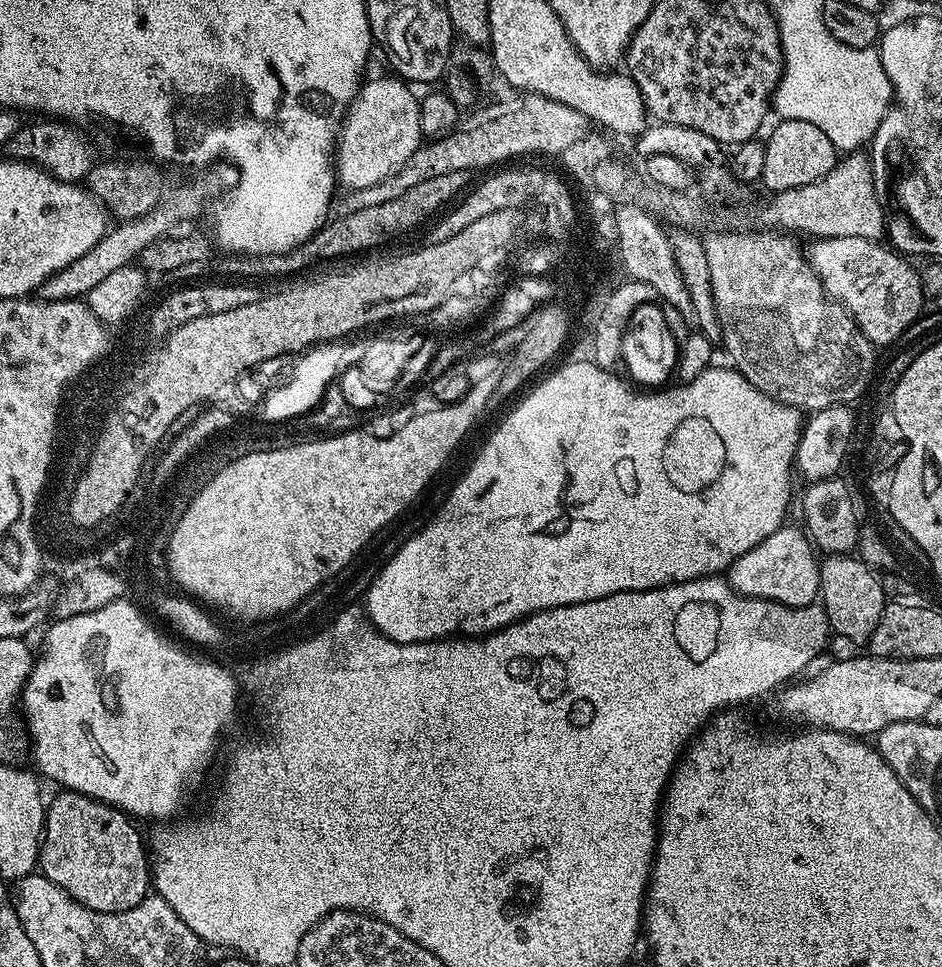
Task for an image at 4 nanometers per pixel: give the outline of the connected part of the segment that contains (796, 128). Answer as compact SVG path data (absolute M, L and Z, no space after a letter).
M780 120L777 128L763 141L764 161L760 180L775 194L782 190L794 190L794 186L810 186L810 182L818 182L818 178L826 178L830 170L834 170L838 159L838 150L818 126L810 122L797 120Z

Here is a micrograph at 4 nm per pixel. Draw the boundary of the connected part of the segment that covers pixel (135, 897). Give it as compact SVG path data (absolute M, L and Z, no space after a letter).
M60 790L60 793L58 793L53 800L51 797L50 803L46 808L44 834L40 842L39 871L46 878L50 878L50 882L62 886L62 890L66 890L66 894L70 894L70 898L74 898L79 904L86 906L90 910L98 910L99 912L121 912L122 910L130 910L134 906L138 906L138 902L142 902L145 896L149 895L150 892L150 856L146 851L146 840L140 837L139 830L131 823L135 824L127 812L122 812L110 804L103 804L102 801L84 796L80 792Z

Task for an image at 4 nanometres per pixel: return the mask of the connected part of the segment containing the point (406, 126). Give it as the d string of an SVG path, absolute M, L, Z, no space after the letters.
M380 76L361 85L341 121L334 160L339 183L347 189L365 189L396 172L421 147L420 104L399 77Z

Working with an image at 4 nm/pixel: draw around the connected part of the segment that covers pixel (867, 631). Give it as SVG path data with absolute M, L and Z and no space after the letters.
M828 554L819 563L818 600L828 619L829 629L835 635L837 632L844 640L868 641L874 634L874 626L878 626L878 618L882 618L882 610L886 603L878 578L874 578L868 567L852 554Z

